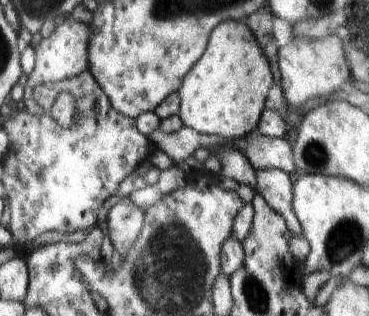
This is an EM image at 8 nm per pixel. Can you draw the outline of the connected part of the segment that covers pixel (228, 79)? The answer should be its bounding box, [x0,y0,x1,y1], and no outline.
[177,20,273,141]

